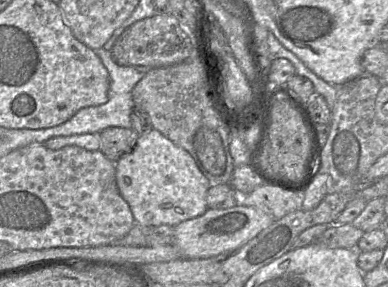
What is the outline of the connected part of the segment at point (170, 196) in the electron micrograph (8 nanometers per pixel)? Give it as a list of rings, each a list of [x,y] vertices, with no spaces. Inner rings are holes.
[[[156,129],[139,135],[133,150],[115,162],[115,173],[119,193],[128,203],[135,223],[141,226],[175,227],[208,210],[209,180],[186,150]]]

